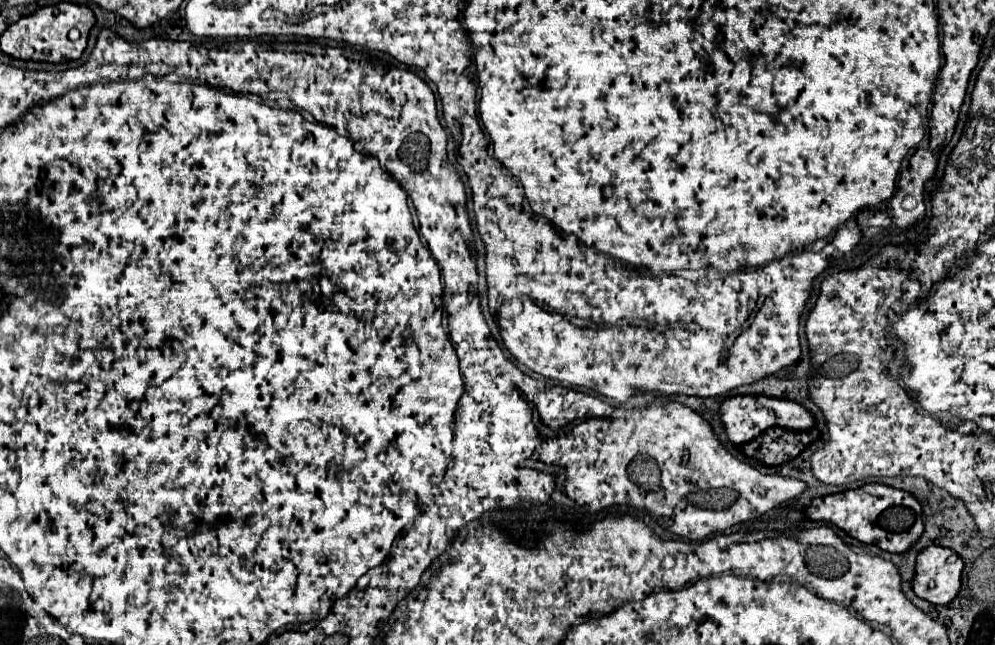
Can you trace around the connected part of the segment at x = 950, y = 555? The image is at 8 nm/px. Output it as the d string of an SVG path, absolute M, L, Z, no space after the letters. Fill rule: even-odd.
M928 546L918 554L916 560L914 592L936 606L950 604L960 594L962 570L964 560L954 550ZM930 582L936 584L932 590L928 588Z

